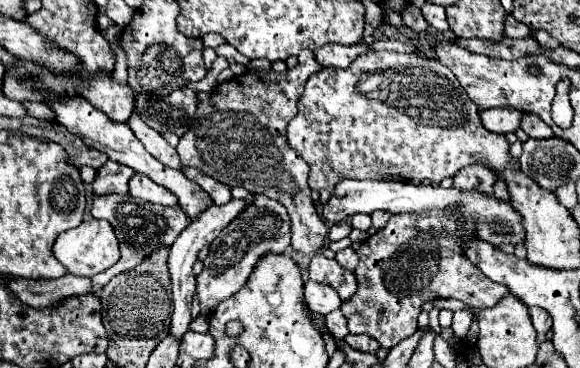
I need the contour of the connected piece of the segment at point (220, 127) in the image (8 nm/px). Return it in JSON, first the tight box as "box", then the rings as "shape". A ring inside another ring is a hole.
{"box":[176,51,328,255],"shape":[[[300,51],[298,65],[282,73],[272,69],[246,69],[226,83],[218,83],[208,99],[198,101],[200,107],[196,109],[196,119],[176,147],[182,167],[196,167],[220,183],[230,187],[238,185],[254,195],[260,193],[284,203],[290,215],[292,247],[308,255],[320,253],[326,243],[328,227],[316,213],[310,195],[310,167],[288,145],[286,127],[298,113],[298,99],[304,93],[308,77],[316,71],[320,71],[320,63],[316,63],[314,51]]]}

